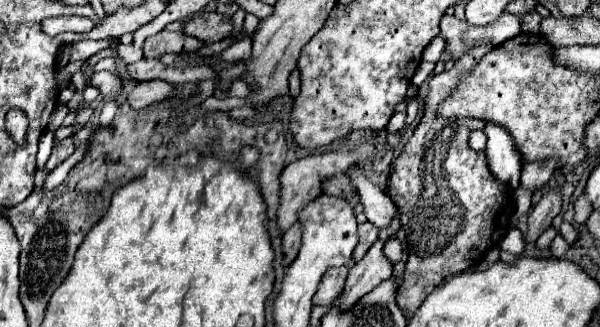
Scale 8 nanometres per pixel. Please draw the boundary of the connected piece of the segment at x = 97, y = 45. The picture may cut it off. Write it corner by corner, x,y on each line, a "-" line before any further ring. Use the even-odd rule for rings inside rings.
110,38
98,40
98,42
96,42
96,40
82,40
82,42
76,42
76,44
72,46
70,60
86,60
86,58
90,58
92,54
96,54
98,50
108,48
112,42
114,42
114,40
110,40

